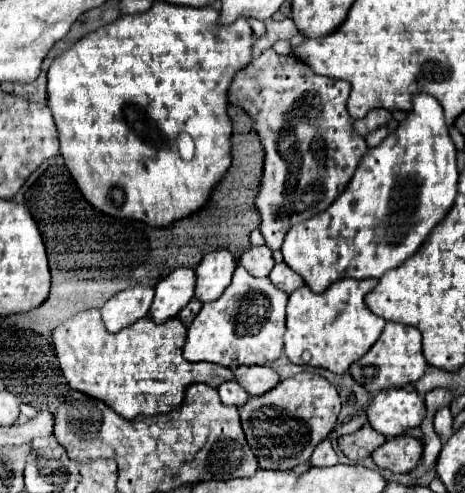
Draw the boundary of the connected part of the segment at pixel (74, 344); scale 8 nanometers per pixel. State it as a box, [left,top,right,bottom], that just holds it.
[52,309,234,419]

